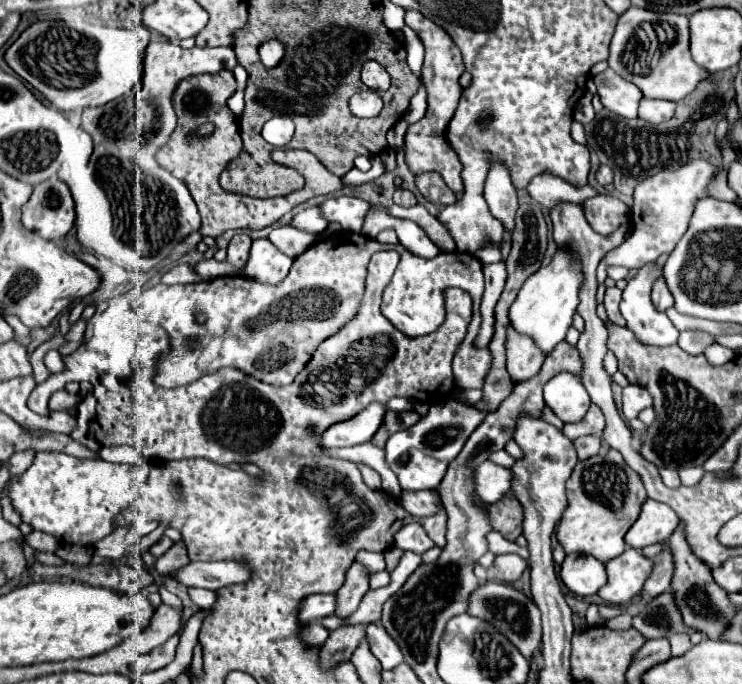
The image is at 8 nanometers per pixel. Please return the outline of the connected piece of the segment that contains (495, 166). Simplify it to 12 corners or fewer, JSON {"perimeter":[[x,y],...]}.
{"perimeter":[[492,159],[484,197],[492,217],[514,231],[518,193],[510,171]]}

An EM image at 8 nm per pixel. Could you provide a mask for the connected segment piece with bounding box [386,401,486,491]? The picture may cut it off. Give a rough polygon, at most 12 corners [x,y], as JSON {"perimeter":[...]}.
{"perimeter":[[432,405],[392,435],[386,461],[404,491],[438,487],[484,421],[474,405]]}

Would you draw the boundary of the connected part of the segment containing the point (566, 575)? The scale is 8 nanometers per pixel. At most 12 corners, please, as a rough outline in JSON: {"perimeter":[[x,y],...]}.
{"perimeter":[[566,555],[560,577],[576,595],[594,595],[606,567],[592,555]]}

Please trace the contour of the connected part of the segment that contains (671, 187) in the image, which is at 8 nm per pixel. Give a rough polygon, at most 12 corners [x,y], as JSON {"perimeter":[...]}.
{"perimeter":[[696,159],[634,189],[632,231],[598,267],[674,251],[718,167]]}

